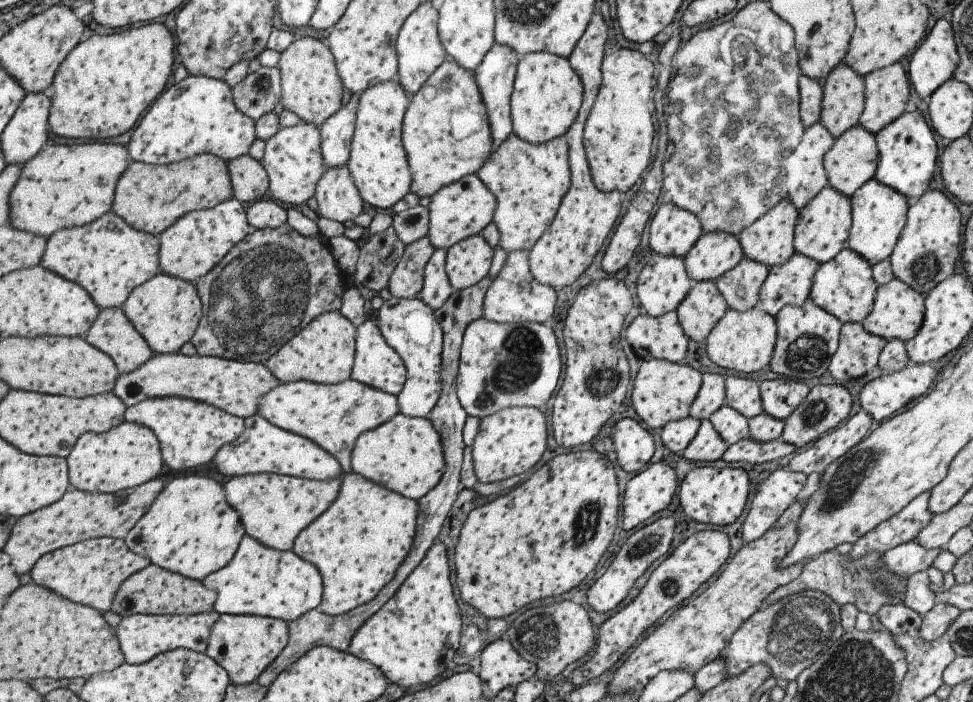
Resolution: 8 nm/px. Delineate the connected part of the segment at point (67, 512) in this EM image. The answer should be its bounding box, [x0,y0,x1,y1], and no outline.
[3,477,164,575]

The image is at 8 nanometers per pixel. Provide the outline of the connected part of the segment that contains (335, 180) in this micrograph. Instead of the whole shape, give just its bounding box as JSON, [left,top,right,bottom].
[315,165,364,223]

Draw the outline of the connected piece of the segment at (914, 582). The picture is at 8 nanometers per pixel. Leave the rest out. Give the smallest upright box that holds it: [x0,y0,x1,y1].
[904,571,937,617]

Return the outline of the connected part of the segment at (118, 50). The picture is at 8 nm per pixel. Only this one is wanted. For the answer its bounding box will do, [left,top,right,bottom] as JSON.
[50,22,174,138]

